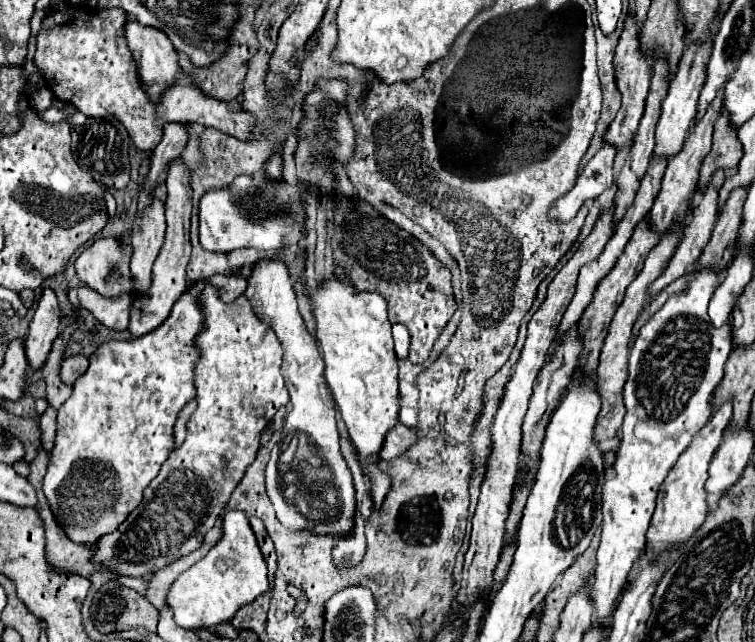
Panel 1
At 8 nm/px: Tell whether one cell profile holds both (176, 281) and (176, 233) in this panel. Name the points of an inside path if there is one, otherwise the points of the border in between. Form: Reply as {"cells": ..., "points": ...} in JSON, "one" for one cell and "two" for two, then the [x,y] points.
{"cells":"one","points":[[172,257]]}

